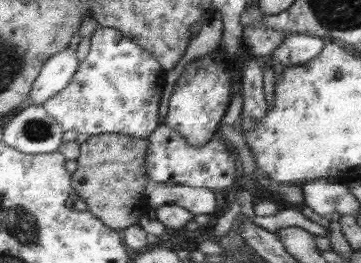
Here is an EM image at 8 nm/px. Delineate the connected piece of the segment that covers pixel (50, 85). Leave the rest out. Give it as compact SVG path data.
M68 46L50 56L30 88L30 103L41 105L52 95L62 91L76 73L77 65L76 49L70 49Z

